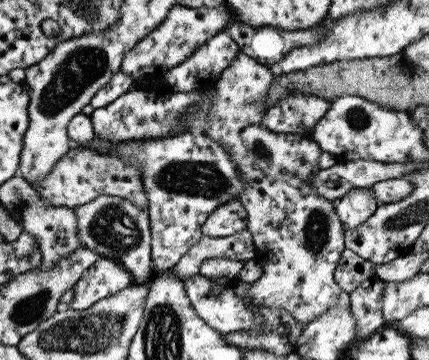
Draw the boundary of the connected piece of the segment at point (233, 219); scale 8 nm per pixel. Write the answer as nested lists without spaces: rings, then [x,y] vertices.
[[[239,199],[218,205],[202,225],[202,232],[209,237],[227,237],[247,228],[247,210]]]

